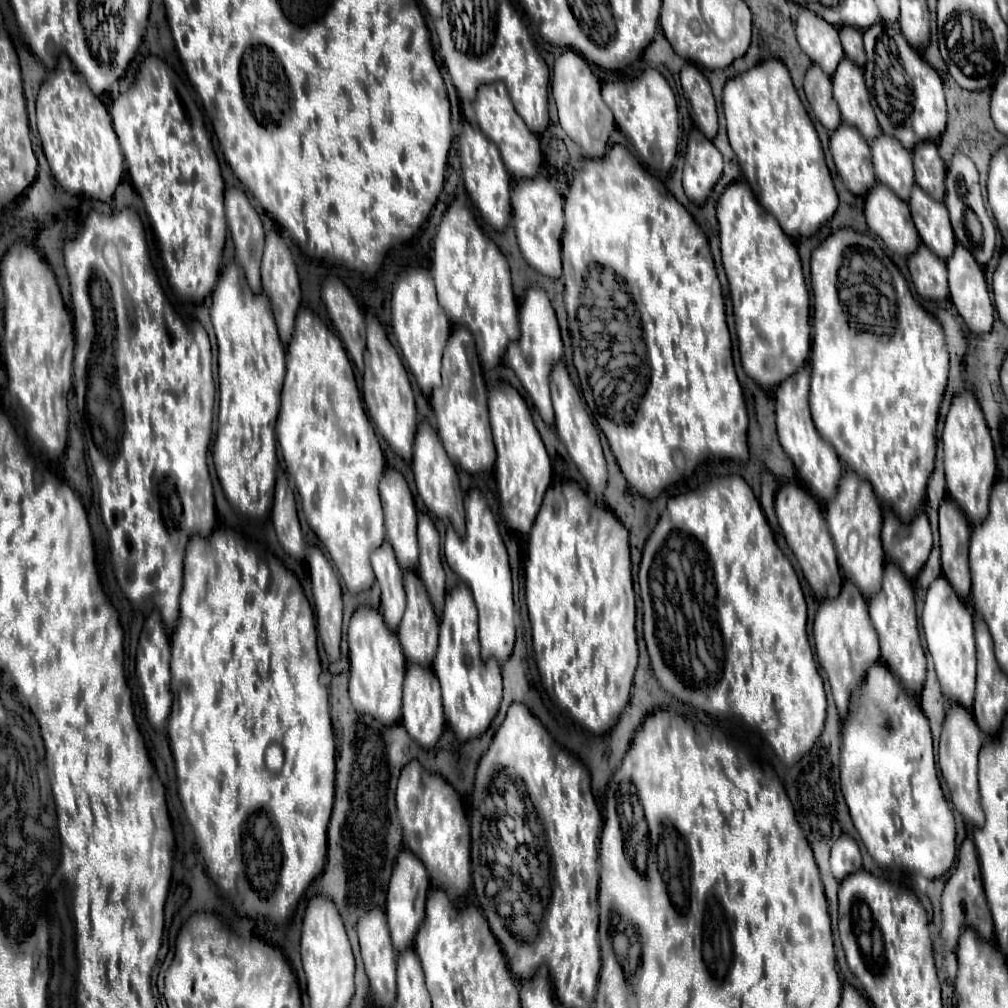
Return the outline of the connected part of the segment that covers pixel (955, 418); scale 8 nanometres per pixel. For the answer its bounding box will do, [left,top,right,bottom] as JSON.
[943,389,997,523]

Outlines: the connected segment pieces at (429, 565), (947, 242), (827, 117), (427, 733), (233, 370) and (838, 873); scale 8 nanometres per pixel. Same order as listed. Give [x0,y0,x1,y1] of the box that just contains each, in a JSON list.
[[417,513,445,615],[909,185,955,259],[805,65,841,131],[401,663,445,749],[211,261,285,517],[831,835,861,879]]

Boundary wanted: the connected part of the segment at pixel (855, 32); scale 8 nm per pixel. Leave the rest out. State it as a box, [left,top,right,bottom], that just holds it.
[839,27,865,67]

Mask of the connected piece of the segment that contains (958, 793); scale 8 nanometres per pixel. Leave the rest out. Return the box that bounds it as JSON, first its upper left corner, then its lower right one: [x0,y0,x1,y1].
[939,703,985,825]

